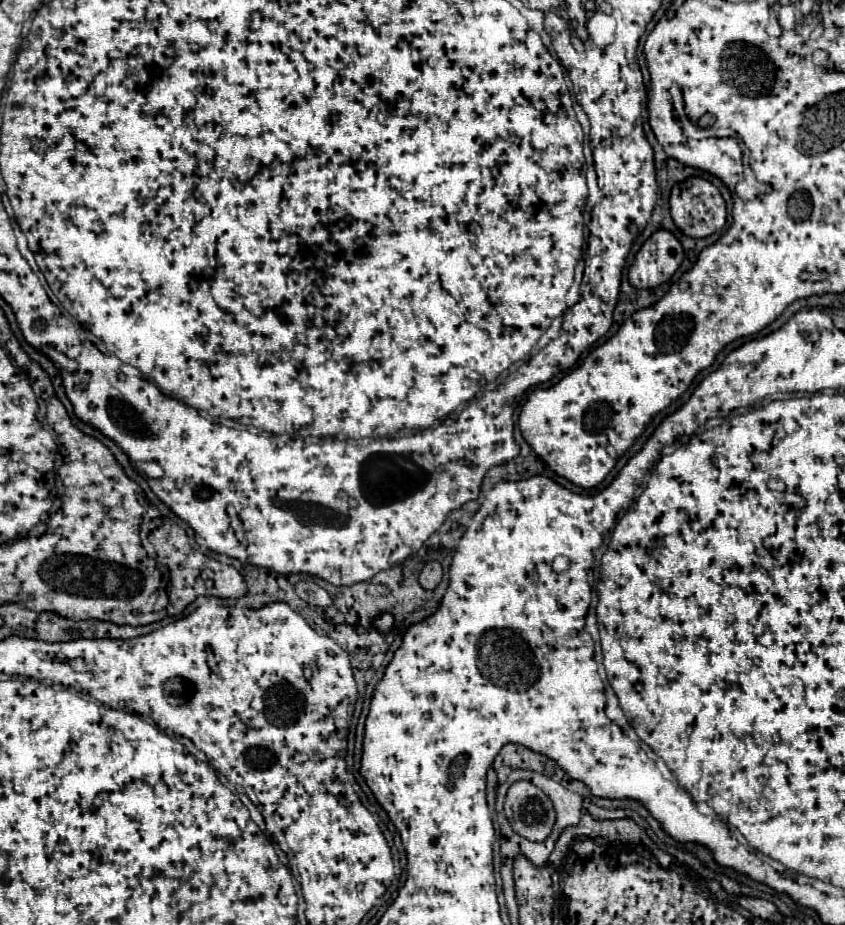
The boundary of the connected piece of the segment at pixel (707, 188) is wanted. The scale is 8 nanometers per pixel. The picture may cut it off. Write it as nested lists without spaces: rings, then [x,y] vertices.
[[[693,176],[693,178],[685,180],[685,188],[673,188],[669,206],[671,206],[671,216],[673,216],[673,222],[677,224],[677,228],[691,238],[705,238],[725,226],[727,204],[725,204],[719,188],[713,186],[705,178]]]

